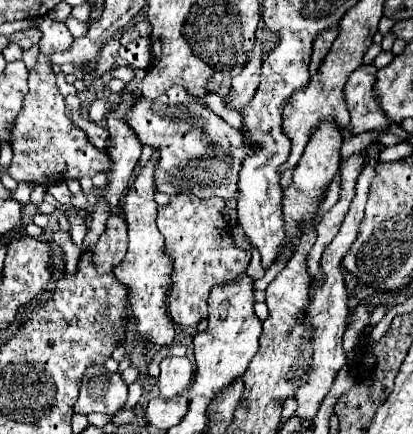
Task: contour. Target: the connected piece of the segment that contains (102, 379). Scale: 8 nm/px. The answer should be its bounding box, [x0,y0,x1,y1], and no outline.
[74,365,128,413]

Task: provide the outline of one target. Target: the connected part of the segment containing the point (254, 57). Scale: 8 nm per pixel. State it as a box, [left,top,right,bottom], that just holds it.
[226,41,264,109]

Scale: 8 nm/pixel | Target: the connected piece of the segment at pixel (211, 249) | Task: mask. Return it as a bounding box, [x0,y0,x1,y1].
[157,193,250,325]

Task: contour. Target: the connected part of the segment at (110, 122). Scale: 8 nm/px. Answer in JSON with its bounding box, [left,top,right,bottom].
[106,91,142,215]

